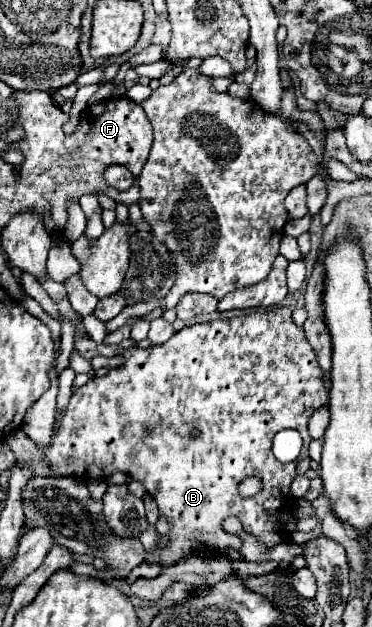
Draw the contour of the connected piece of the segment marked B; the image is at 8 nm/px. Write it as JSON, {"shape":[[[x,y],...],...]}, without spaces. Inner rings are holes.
{"shape":[[[280,307],[276,311],[268,311],[268,313],[252,313],[252,315],[242,315],[242,317],[234,317],[234,319],[214,319],[214,321],[204,321],[204,323],[196,323],[196,325],[188,325],[180,331],[176,331],[164,345],[160,347],[148,347],[148,349],[138,349],[138,347],[128,347],[124,349],[122,353],[118,353],[124,363],[120,367],[114,367],[112,371],[108,371],[104,377],[98,377],[98,379],[90,379],[84,387],[80,387],[72,397],[70,397],[70,403],[64,411],[58,413],[58,427],[54,429],[52,433],[52,441],[50,445],[38,445],[44,461],[48,463],[50,471],[54,477],[74,477],[78,481],[88,481],[88,479],[108,479],[110,475],[122,471],[126,473],[130,479],[134,481],[140,481],[146,491],[150,493],[150,497],[156,501],[158,509],[160,509],[160,519],[156,523],[156,531],[160,535],[168,535],[170,537],[170,545],[164,547],[162,551],[158,551],[156,555],[152,555],[152,561],[154,563],[162,563],[164,567],[176,563],[178,559],[182,559],[184,555],[188,555],[192,549],[200,547],[200,545],[206,545],[206,547],[216,547],[216,549],[226,549],[226,547],[232,547],[232,549],[240,549],[240,537],[234,535],[234,533],[226,533],[222,529],[222,523],[224,519],[228,517],[238,517],[244,531],[246,533],[252,533],[256,535],[262,543],[266,545],[276,545],[284,539],[284,531],[280,531],[280,513],[282,513],[282,505],[284,505],[284,499],[286,499],[286,509],[290,509],[292,501],[290,501],[290,483],[292,479],[296,477],[296,465],[298,461],[306,459],[308,457],[308,443],[310,443],[310,435],[308,435],[308,417],[322,405],[328,403],[328,391],[324,387],[324,381],[322,381],[322,375],[324,371],[320,369],[318,361],[316,361],[316,355],[314,355],[314,349],[310,347],[308,339],[304,337],[304,331],[302,327],[296,327],[292,323],[292,311],[288,307]],[[282,429],[296,429],[302,439],[304,439],[304,447],[302,447],[302,453],[296,461],[292,463],[280,463],[274,455],[272,455],[272,439],[278,431]],[[192,431],[198,431],[192,439],[190,439],[190,433]],[[244,477],[260,477],[262,483],[264,483],[264,489],[260,495],[256,497],[248,497],[248,499],[242,499],[238,495],[238,483],[244,479]]]}

